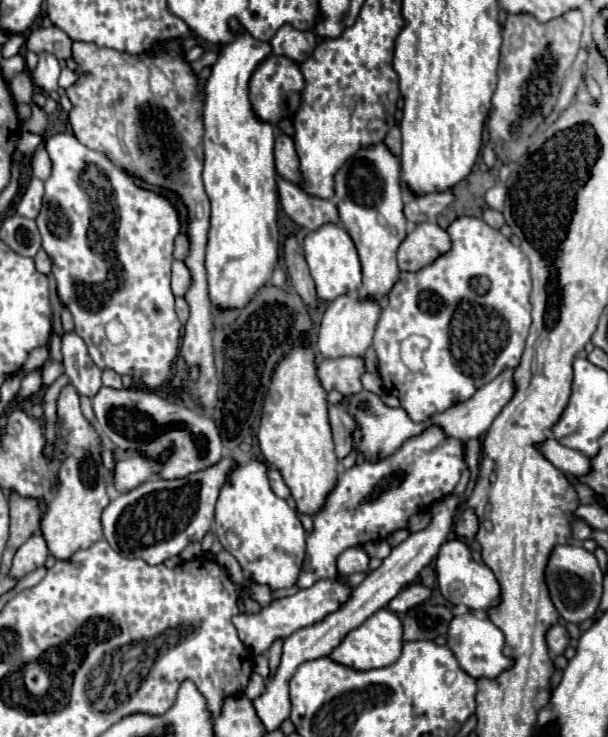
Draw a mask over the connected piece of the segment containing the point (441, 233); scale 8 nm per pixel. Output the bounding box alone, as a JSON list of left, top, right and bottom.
[399,223,451,271]

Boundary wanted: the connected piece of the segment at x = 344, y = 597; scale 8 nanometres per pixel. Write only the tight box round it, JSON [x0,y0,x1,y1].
[233,579,353,655]

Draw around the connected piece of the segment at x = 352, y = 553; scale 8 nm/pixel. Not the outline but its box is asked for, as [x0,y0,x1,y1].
[337,547,369,575]

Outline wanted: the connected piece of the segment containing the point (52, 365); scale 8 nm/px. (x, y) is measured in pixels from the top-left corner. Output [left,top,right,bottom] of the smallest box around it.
[41,361,63,387]

